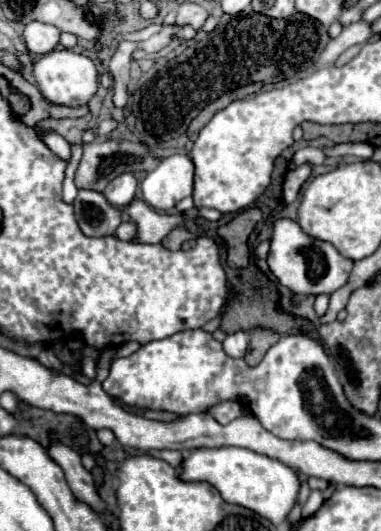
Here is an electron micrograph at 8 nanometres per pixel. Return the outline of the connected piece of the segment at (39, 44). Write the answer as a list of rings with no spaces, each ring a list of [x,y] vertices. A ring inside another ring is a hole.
[[[32,21],[24,29],[24,41],[26,41],[26,47],[30,53],[44,55],[58,47],[60,29],[56,29],[54,25],[48,25],[48,23]]]

